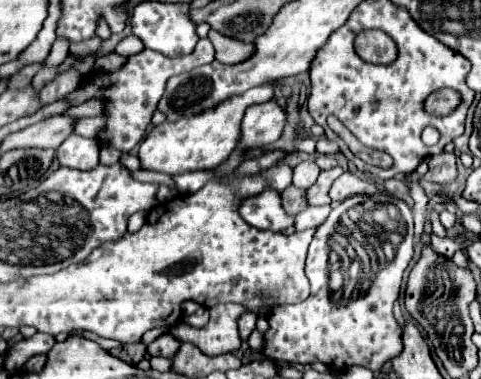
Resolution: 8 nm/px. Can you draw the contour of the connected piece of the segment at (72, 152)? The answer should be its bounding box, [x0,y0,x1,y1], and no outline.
[57,135,99,171]

